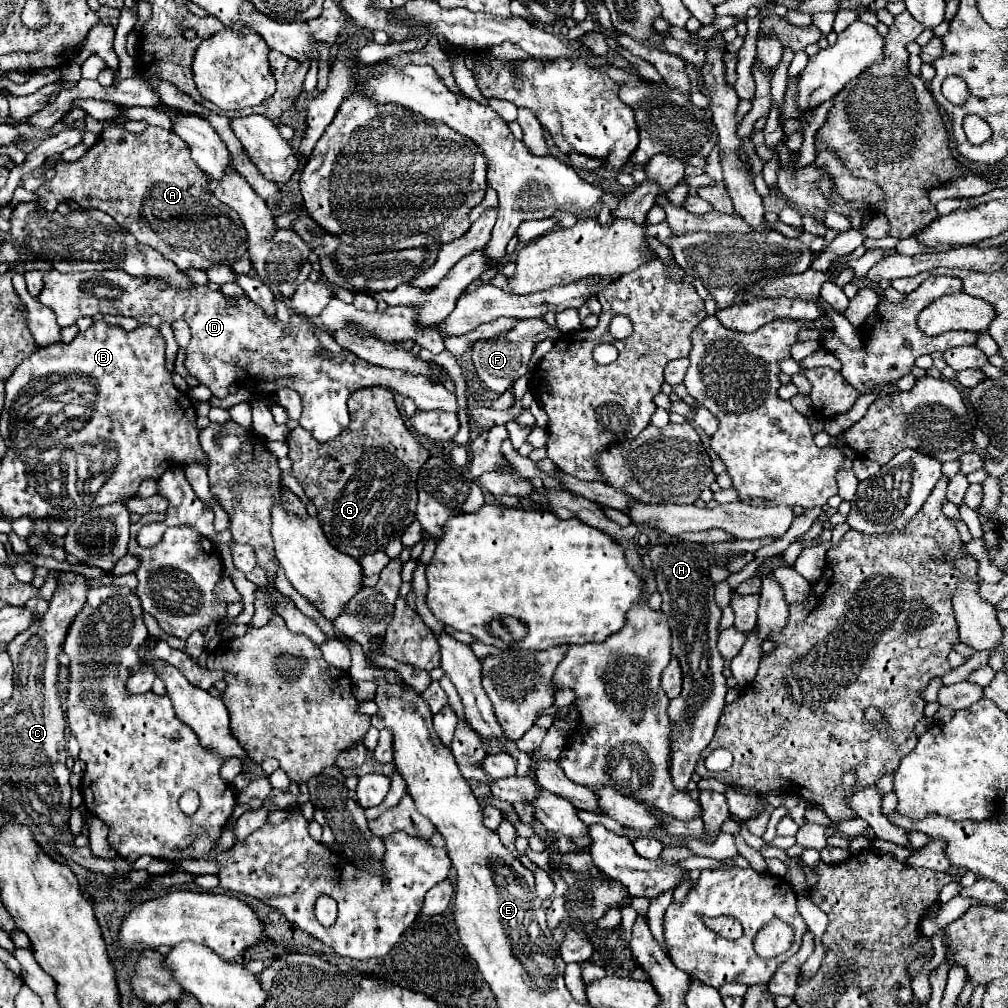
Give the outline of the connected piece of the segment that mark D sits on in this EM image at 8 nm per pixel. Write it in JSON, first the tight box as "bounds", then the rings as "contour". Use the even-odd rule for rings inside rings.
{"bounds":[39,269,459,443],"contour":[[[117,269],[85,273],[47,271],[43,281],[45,287],[39,293],[39,301],[55,311],[61,327],[69,327],[77,319],[93,315],[133,317],[139,325],[151,327],[183,319],[191,327],[191,343],[185,349],[185,369],[203,381],[215,397],[227,397],[229,385],[233,383],[239,383],[241,387],[245,385],[253,393],[257,391],[261,395],[271,395],[281,387],[291,387],[303,399],[303,415],[299,425],[319,443],[335,439],[343,429],[347,429],[347,399],[361,387],[389,387],[403,397],[411,397],[421,411],[459,411],[455,393],[449,393],[443,385],[433,383],[429,377],[369,365],[337,345],[333,335],[327,331],[315,327],[313,333],[313,327],[305,321],[305,317],[291,315],[291,333],[289,337],[283,337],[281,323],[271,321],[253,301],[237,299],[237,303],[231,303],[207,285],[195,285],[193,293],[177,293],[163,281],[133,277]]]}

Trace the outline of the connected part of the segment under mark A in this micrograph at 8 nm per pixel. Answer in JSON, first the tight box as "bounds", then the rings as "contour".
{"bounds":[35,127,247,271],"contour":[[[121,127],[103,129],[97,143],[87,149],[79,161],[59,161],[55,165],[55,177],[45,181],[35,191],[35,197],[37,203],[47,211],[55,211],[63,201],[73,201],[81,209],[109,211],[109,215],[117,219],[123,229],[133,233],[141,245],[149,245],[161,251],[161,255],[177,263],[179,269],[207,271],[219,265],[233,265],[247,253],[247,233],[241,219],[237,213],[233,213],[233,209],[209,193],[207,177],[201,173],[201,169],[197,169],[197,165],[193,165],[185,141],[181,141],[181,137],[169,129],[147,127],[141,133],[129,133]]]}

